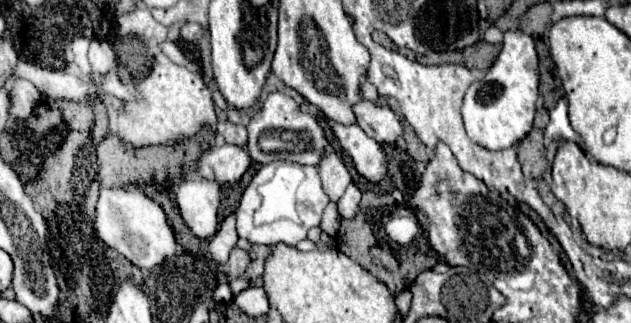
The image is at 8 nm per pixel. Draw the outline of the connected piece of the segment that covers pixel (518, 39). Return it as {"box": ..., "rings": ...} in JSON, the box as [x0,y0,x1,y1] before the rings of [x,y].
{"box":[462,30,538,150],"rings":[[[522,30],[504,32],[504,44],[480,82],[474,82],[464,96],[462,118],[466,134],[488,150],[504,150],[516,146],[530,130],[538,98],[538,56],[534,40]]]}

